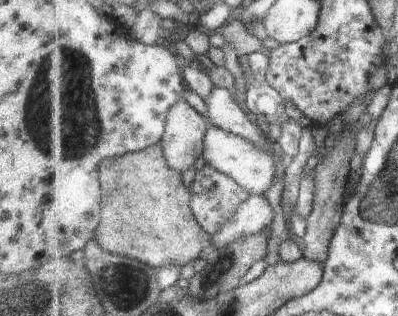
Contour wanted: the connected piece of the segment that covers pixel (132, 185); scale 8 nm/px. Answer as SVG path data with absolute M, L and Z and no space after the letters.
M162 145L151 146L140 152L128 153L123 157L115 157L101 163L101 181L103 181L107 215L105 215L105 221L101 223L101 229L97 231L99 235L97 239L103 249L119 253L119 256L139 262L144 267L152 267L160 271L162 267L173 262L180 266L191 264L201 257L201 253L209 245L213 245L212 236L200 224L196 213L192 210L192 190L186 184L185 175L168 164Z

